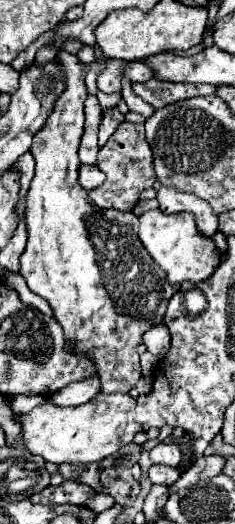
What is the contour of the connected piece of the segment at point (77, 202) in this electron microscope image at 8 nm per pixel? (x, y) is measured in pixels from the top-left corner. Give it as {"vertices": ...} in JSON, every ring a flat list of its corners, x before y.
{"vertices":[[60,51,56,59,64,69,66,91,60,95,44,129,36,133,30,149,36,159,36,173,26,197,28,245,20,257,20,275,36,295,48,301,56,321,64,329,66,341,74,343,74,355,88,357,94,365,98,365,102,393,130,393,130,389,134,389,142,377,140,355,136,347,142,343,144,331,152,329,152,325,158,325,164,319,166,305,170,297,180,291,180,285,168,283,164,269,160,269,144,245,140,245,138,217,134,213,98,209,88,193,80,187,78,145,84,133,84,99,88,95,84,77,90,65,82,65,76,55,66,51]]}

